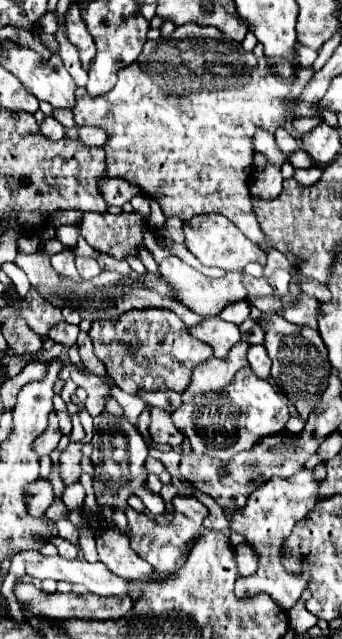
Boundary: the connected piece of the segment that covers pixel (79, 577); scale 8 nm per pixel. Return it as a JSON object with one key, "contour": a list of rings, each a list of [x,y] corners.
{"contour":[[[60,555],[42,557],[36,565],[26,563],[26,575],[34,579],[82,583],[90,593],[100,597],[130,593],[130,581],[112,575],[102,561],[88,563],[82,559],[64,559]]]}

